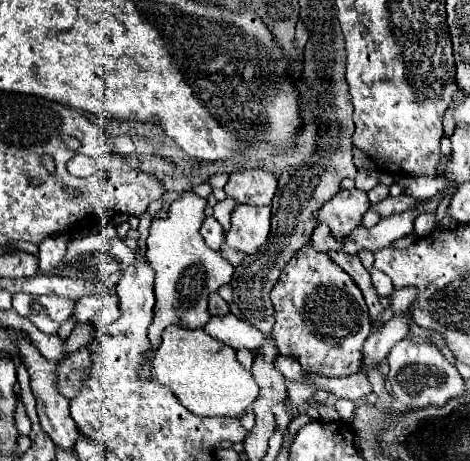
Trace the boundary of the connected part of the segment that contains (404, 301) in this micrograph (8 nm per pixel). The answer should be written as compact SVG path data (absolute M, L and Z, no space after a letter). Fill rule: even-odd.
M394 290L390 294L390 304L392 304L392 310L394 310L394 316L396 314L406 314L406 310L410 308L412 304L412 298L416 296L416 290Z

